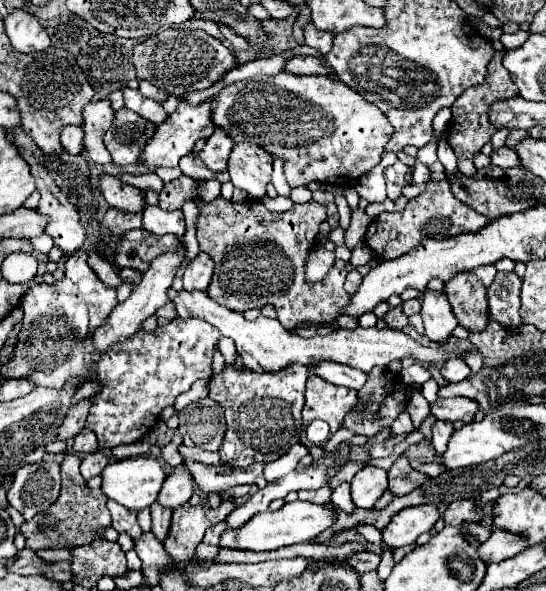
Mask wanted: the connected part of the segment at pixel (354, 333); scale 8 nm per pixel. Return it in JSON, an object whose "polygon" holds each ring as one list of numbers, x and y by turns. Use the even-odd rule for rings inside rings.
{"polygon":[[169,289,169,299,175,303,177,313,189,313,191,317,199,317,199,319,211,323,213,327,217,327,223,337,231,337,235,341,237,353,245,361,243,365,255,373,279,373,297,361,301,365,305,365,307,369,311,369,311,367,315,367,315,363,319,363,319,359,331,359,335,363,349,365,349,367,369,373,373,367,389,367,391,361,401,361,405,357,421,361,421,365,439,365,439,363,445,363,447,359,461,359,467,353,477,353,477,349,471,341,457,339,457,337,451,337,445,345,425,347,403,331,377,329,377,327,365,329,361,325,355,329,333,329,327,335,301,337,301,335,285,329,277,319,259,315,255,321,247,321,241,313,221,307,217,301,207,297,203,291,187,293,187,291]]}

